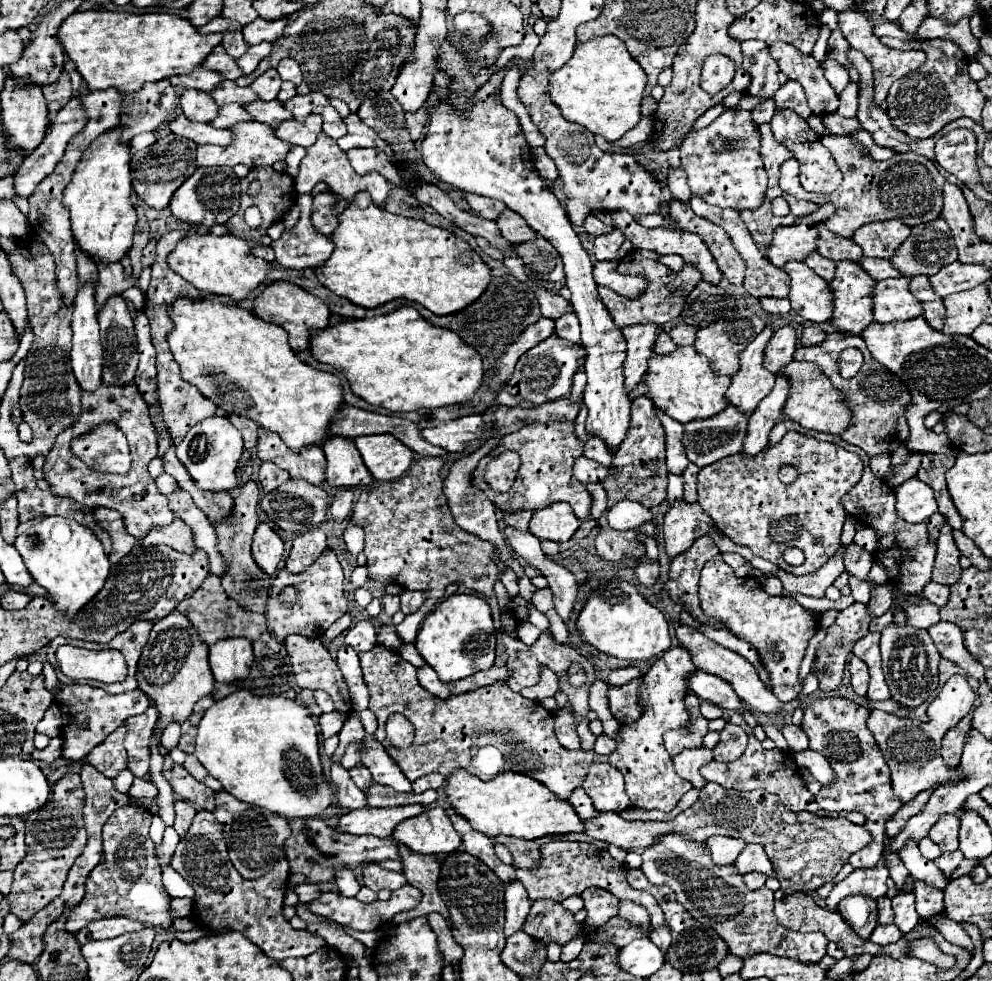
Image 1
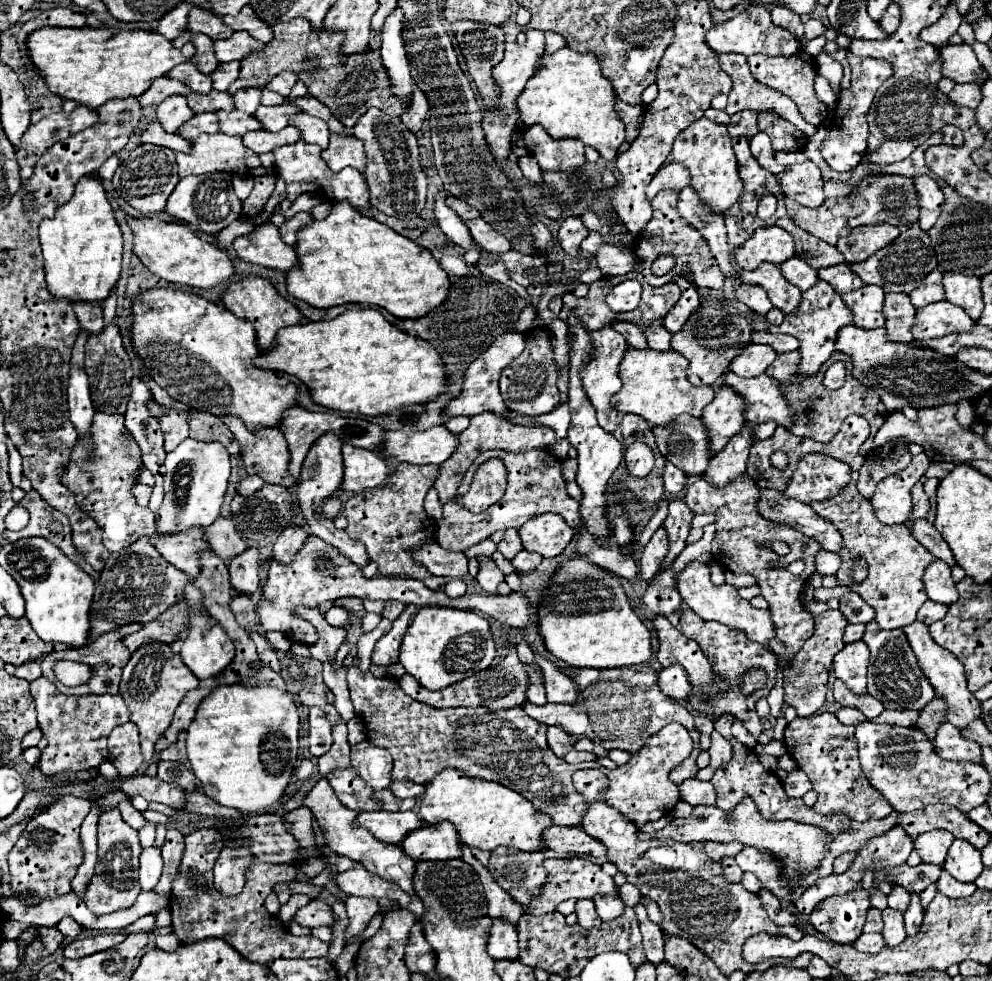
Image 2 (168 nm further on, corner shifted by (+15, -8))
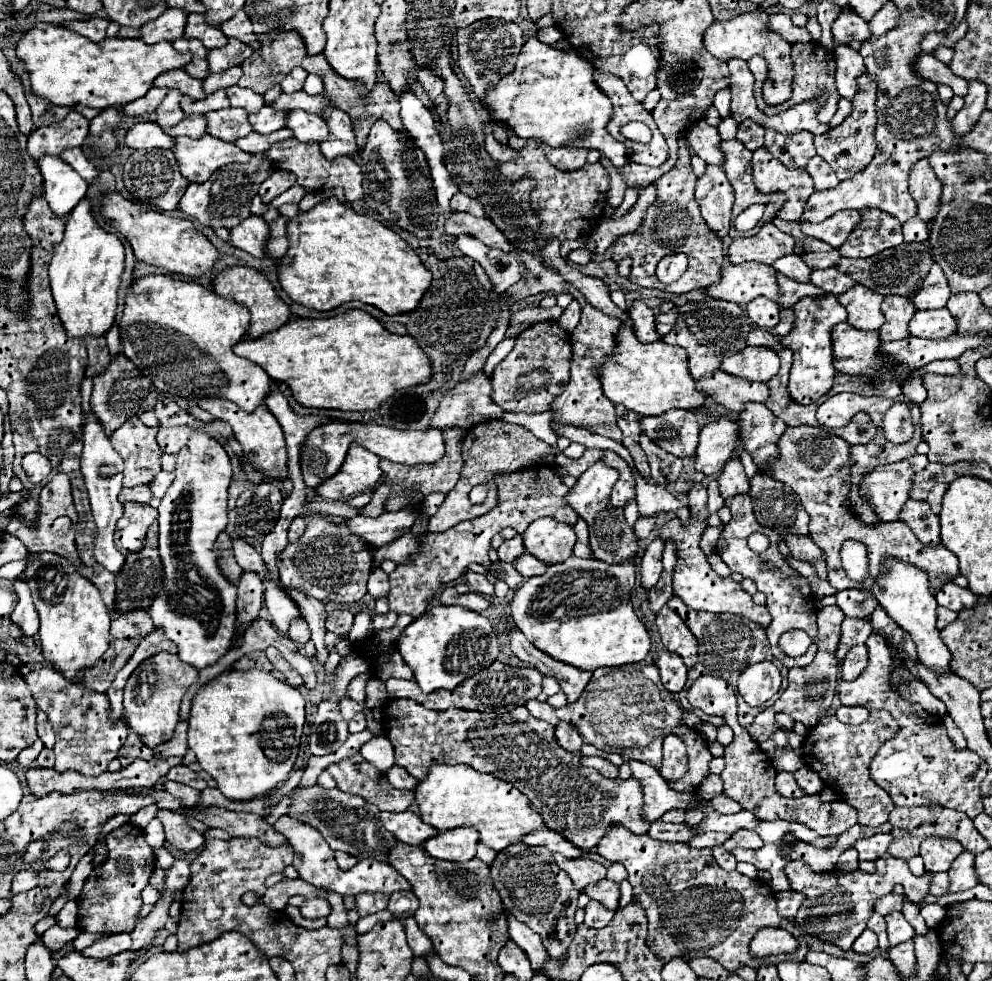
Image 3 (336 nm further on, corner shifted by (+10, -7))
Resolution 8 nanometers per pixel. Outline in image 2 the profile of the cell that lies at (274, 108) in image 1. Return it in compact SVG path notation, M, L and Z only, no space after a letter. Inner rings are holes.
M234 110L234 112L218 112L218 118L220 118L220 130L224 134L244 136L250 130L260 130L262 128L262 124L254 116L244 114L240 110Z

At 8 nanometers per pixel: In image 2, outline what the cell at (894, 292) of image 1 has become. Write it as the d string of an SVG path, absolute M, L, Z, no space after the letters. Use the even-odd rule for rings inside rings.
M862 286L844 296L846 306L854 314L854 324L860 328L880 328L886 324L884 316L884 290L880 286Z

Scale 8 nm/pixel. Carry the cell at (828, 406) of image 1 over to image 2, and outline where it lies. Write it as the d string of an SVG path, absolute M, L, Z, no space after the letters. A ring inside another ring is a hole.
M726 372L724 374L724 382L728 386L732 386L738 394L742 394L746 398L746 420L752 422L752 424L762 424L762 422L776 422L780 426L786 426L790 428L792 422L794 422L794 414L792 414L792 408L790 408L790 402L784 398L782 394L782 384L774 378L770 378L768 374L760 374L760 376L754 376L754 378L740 378L736 376L734 372Z

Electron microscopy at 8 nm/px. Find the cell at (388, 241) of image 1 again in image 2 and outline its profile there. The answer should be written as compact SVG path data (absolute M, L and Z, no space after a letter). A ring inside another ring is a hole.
M336 202L324 220L300 230L296 242L300 266L286 274L286 288L298 300L316 308L342 304L380 306L398 318L422 318L450 294L450 278L440 270L430 250L418 246L406 236L362 216L350 202Z

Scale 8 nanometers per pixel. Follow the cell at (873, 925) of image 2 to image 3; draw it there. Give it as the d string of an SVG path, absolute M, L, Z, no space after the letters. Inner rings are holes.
M873 913L871 919L867 921L867 928L877 933L877 937L879 937L879 949L887 951L889 943L887 943L887 933L885 933L885 919L879 913Z

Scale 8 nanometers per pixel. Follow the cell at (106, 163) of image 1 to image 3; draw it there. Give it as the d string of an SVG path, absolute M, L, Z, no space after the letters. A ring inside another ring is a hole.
M85 199L69 215L65 225L65 239L53 251L53 261L49 265L51 291L65 331L69 337L105 335L115 323L117 289L121 285L121 273L125 265L125 251L121 241L95 223L91 205Z

